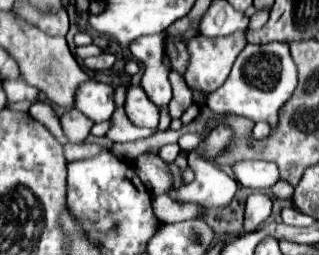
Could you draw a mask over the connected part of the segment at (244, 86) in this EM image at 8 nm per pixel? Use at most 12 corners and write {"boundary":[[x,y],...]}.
{"boundary":[[248,44],[212,112],[268,122],[296,88],[288,44]]}

